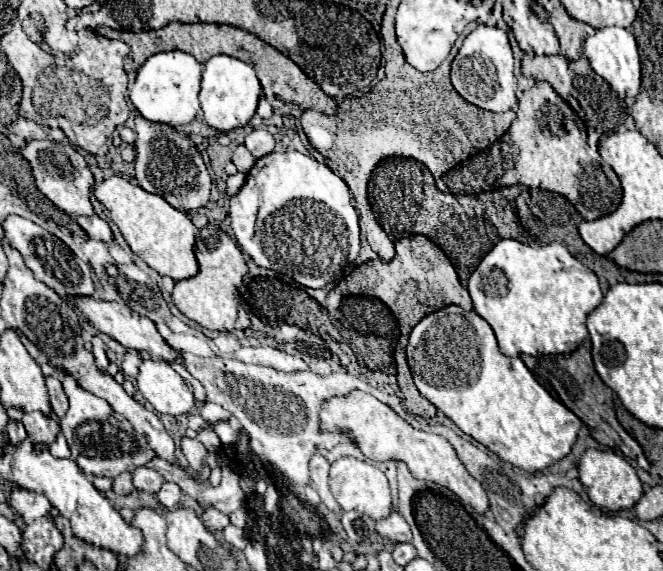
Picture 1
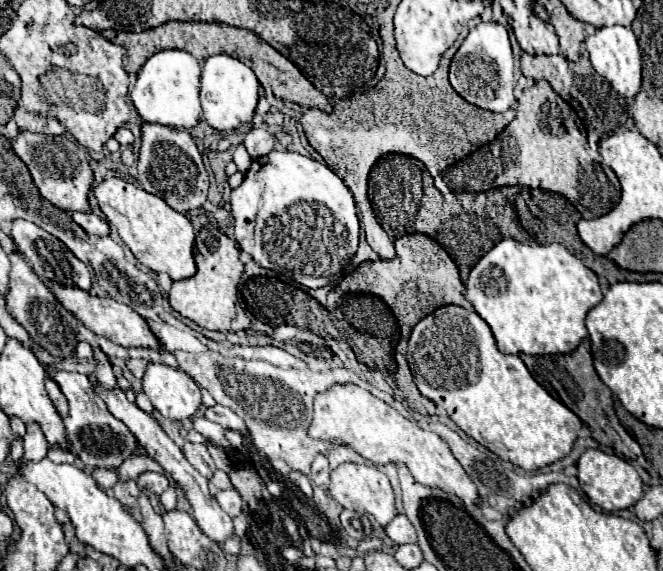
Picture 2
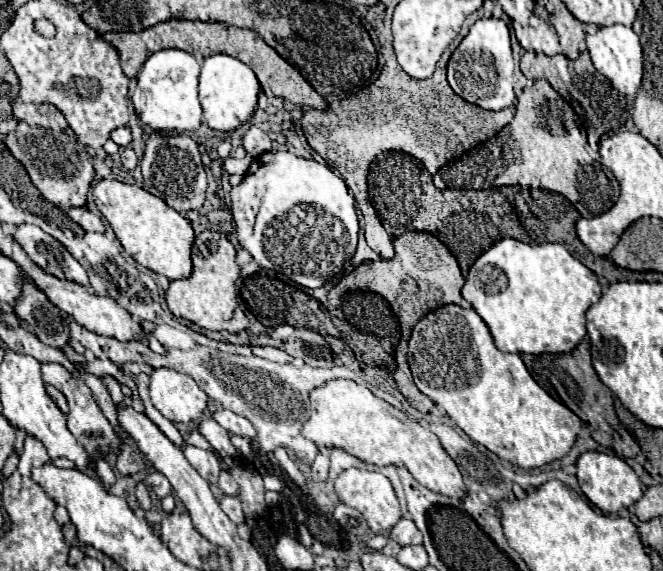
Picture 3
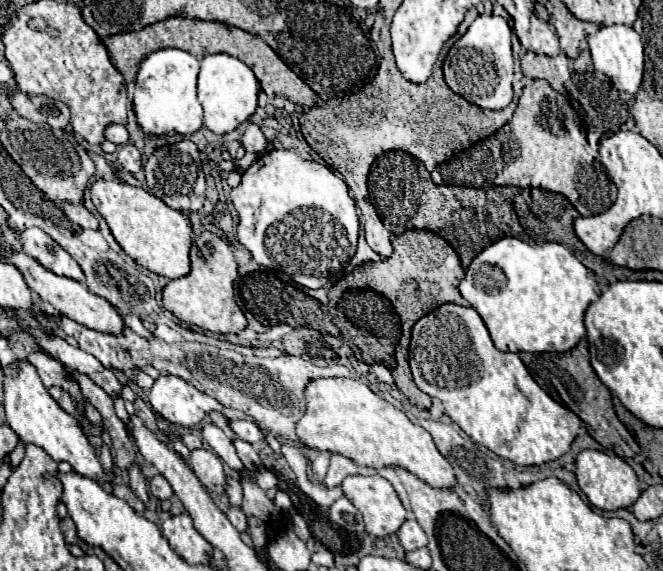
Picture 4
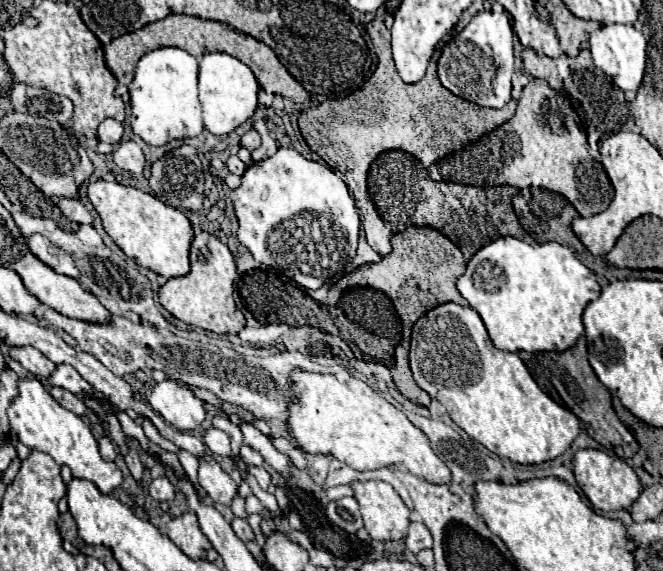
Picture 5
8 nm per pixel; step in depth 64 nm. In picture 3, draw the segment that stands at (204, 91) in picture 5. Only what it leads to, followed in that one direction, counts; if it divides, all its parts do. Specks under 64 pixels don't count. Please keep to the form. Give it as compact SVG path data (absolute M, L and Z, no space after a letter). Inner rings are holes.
M212 54L204 60L199 80L199 100L204 110L204 122L220 132L230 132L242 126L257 109L260 82L254 72L240 60L228 54Z

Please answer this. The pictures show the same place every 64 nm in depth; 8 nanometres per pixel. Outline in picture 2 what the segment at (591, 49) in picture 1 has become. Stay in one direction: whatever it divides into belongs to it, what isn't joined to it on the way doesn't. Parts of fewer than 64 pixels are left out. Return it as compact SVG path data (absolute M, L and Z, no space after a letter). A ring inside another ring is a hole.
M624 26L598 28L592 36L588 36L586 50L590 54L592 68L600 76L604 76L622 98L634 98L640 92L642 54L640 54L640 48L638 48L638 40L636 40L636 36L630 28L624 28Z

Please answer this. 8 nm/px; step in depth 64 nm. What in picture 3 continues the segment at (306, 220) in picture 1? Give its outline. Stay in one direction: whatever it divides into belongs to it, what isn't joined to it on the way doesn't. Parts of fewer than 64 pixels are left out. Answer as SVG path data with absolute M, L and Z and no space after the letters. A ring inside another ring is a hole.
M272 150L252 160L244 180L230 190L236 236L256 264L282 272L306 288L320 288L344 272L358 242L354 196L326 164Z

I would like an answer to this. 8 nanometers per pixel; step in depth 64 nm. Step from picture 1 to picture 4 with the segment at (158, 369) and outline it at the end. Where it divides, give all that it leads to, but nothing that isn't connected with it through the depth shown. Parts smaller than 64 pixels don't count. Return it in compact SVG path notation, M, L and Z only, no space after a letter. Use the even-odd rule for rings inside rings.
M168 374L168 376L158 376L158 378L154 380L154 386L150 388L148 400L150 400L150 404L152 404L152 410L154 410L154 412L158 412L164 420L168 420L168 422L170 422L170 424L174 424L174 426L192 428L192 426L196 426L196 424L200 424L200 422L202 422L202 418L206 416L206 412L212 412L212 410L220 410L226 418L250 420L258 425L251 416L248 416L238 410L226 410L226 408L222 408L222 406L220 406L214 398L210 398L208 394L200 392L198 388L194 388L194 384L186 382L186 380L184 380L184 378L180 378L180 376L172 376L172 374Z

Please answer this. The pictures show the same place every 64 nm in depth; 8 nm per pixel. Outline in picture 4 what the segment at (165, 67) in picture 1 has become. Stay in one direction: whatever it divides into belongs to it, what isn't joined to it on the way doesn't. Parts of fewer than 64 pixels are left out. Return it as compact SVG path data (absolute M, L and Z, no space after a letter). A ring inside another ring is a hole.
M178 48L152 52L138 70L134 90L134 114L144 134L192 134L202 126L202 106L196 100L196 76L200 62Z

